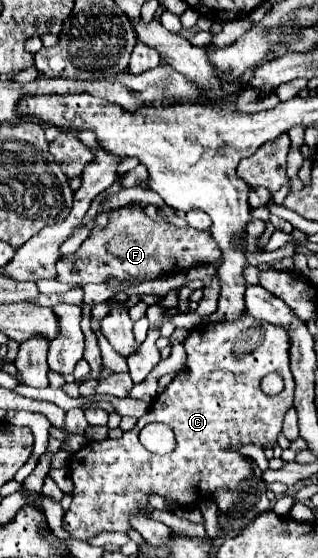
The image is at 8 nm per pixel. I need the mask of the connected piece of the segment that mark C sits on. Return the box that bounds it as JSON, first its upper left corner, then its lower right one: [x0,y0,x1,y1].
[63,319,295,541]

